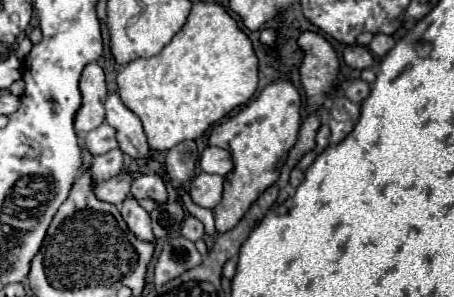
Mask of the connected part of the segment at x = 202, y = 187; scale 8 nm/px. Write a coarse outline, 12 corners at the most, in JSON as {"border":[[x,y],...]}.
{"border":[[198,172],[190,196],[198,206],[214,208],[222,200],[224,178]]}

